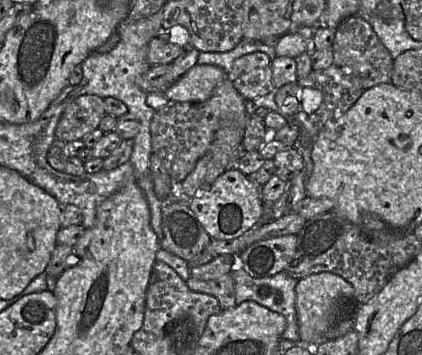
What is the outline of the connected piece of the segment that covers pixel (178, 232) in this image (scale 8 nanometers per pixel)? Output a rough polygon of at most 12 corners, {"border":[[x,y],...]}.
{"border":[[164,201],[161,249],[188,263],[212,240],[188,205]]}

